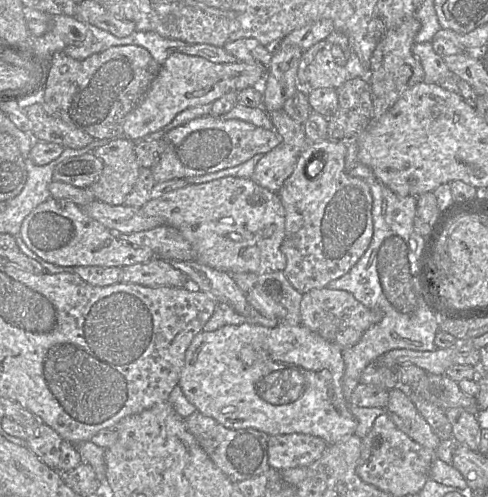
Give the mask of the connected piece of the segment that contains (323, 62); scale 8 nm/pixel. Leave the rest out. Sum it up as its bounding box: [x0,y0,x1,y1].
[307,44,348,89]

